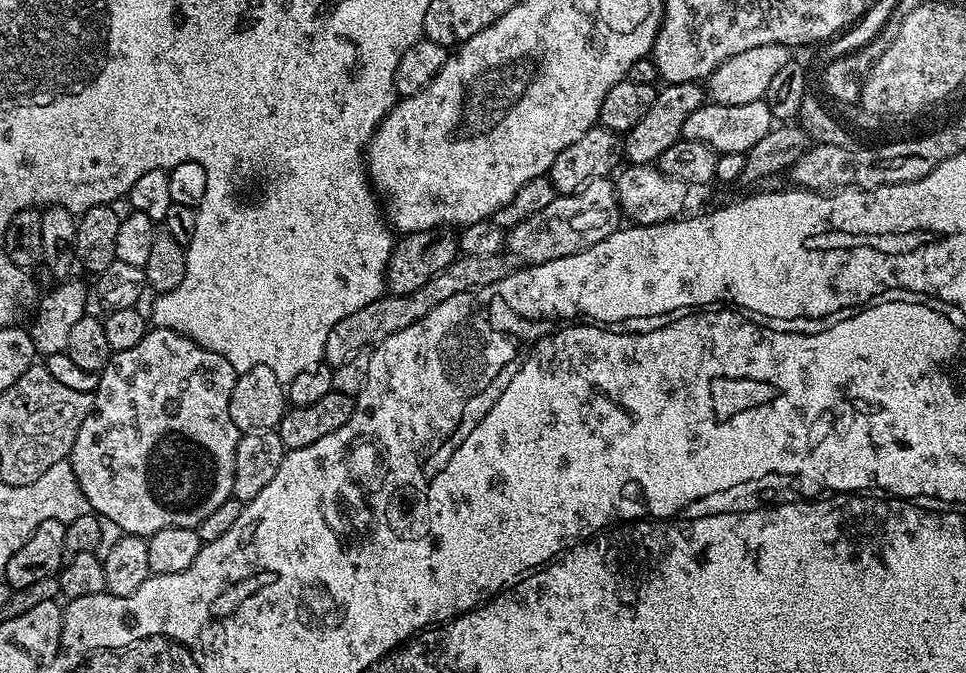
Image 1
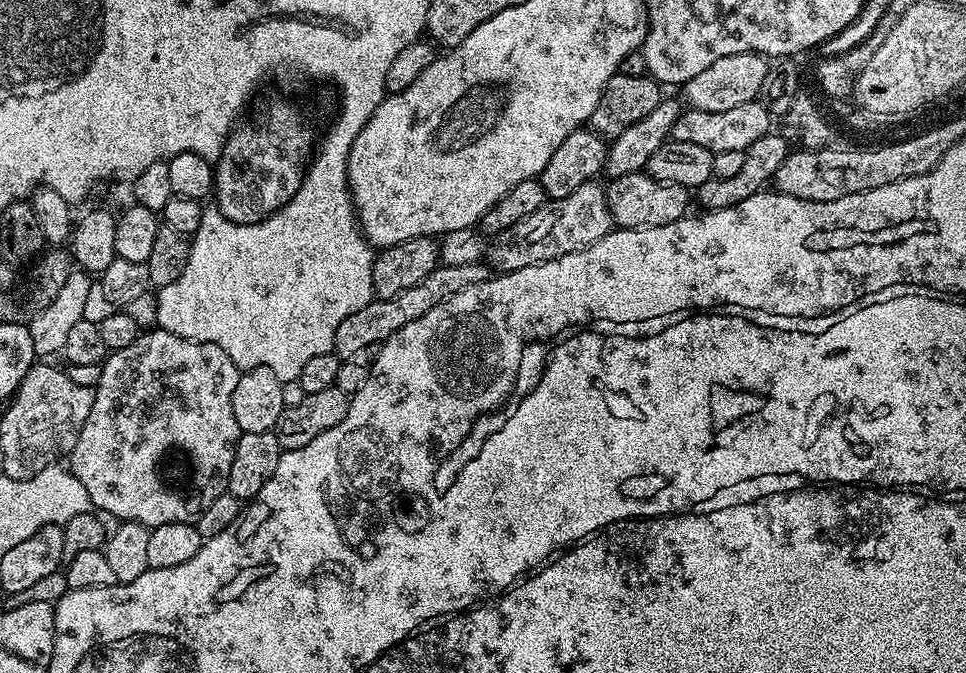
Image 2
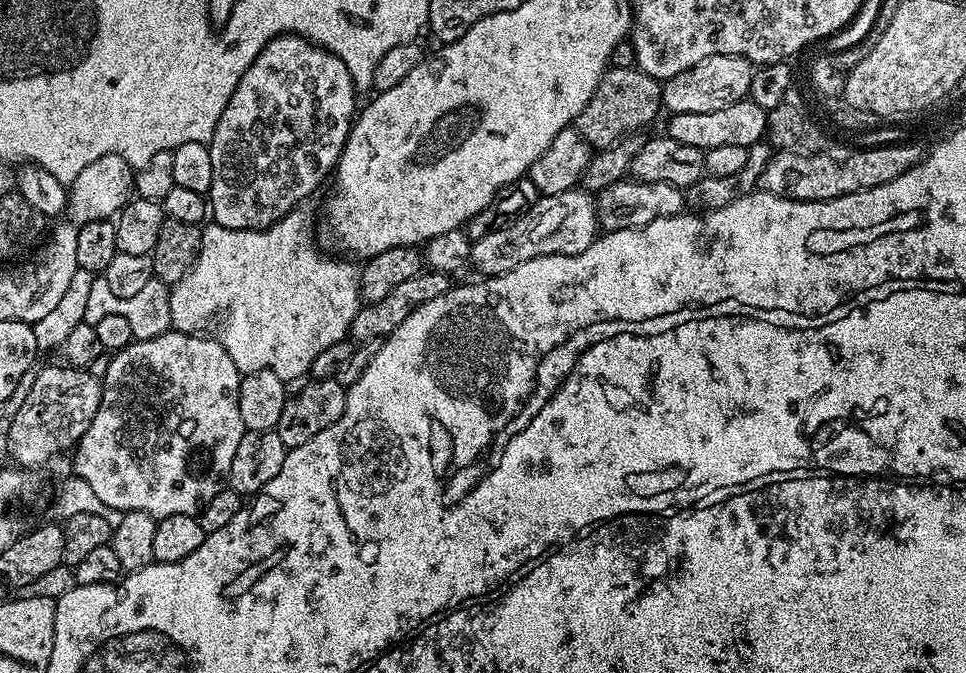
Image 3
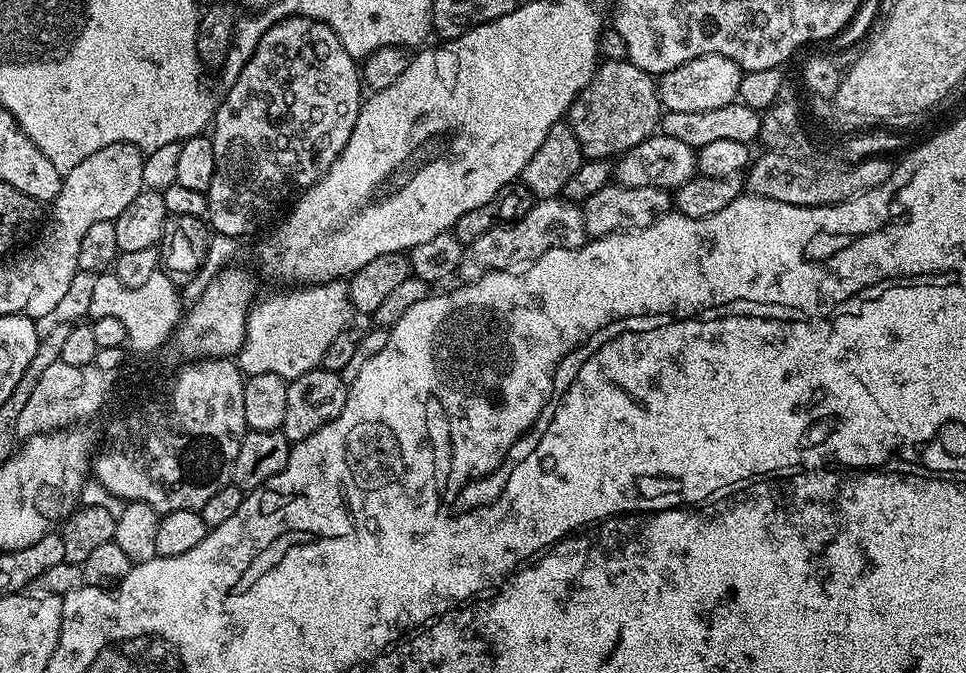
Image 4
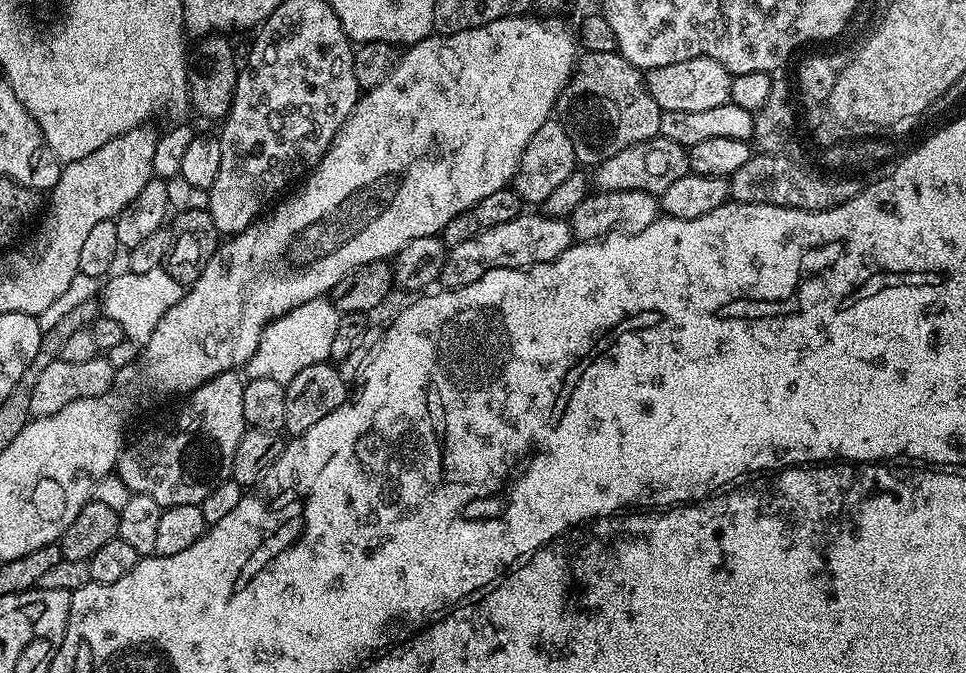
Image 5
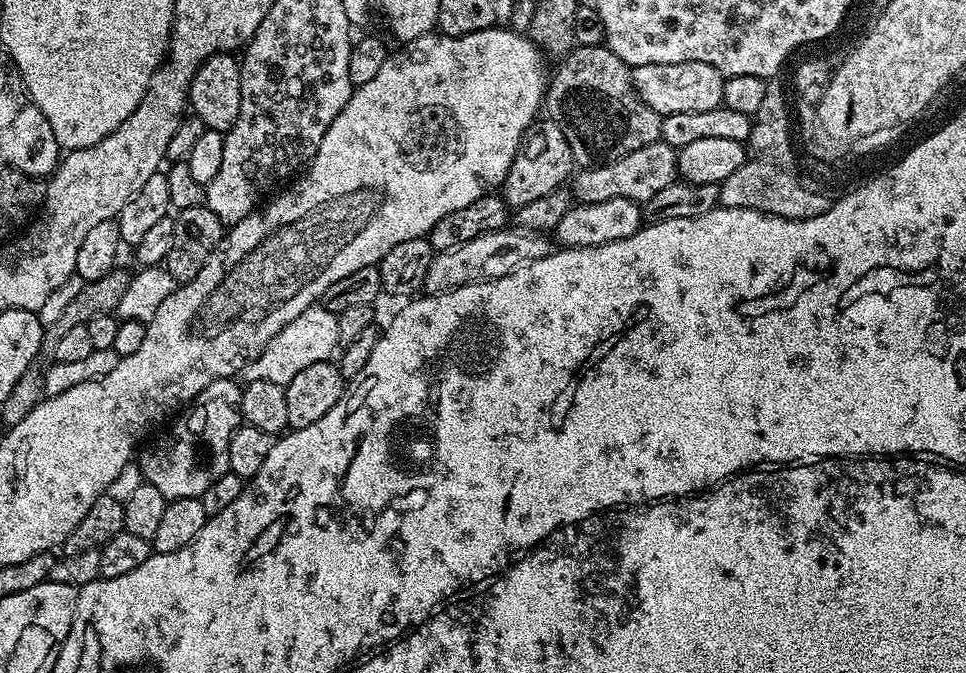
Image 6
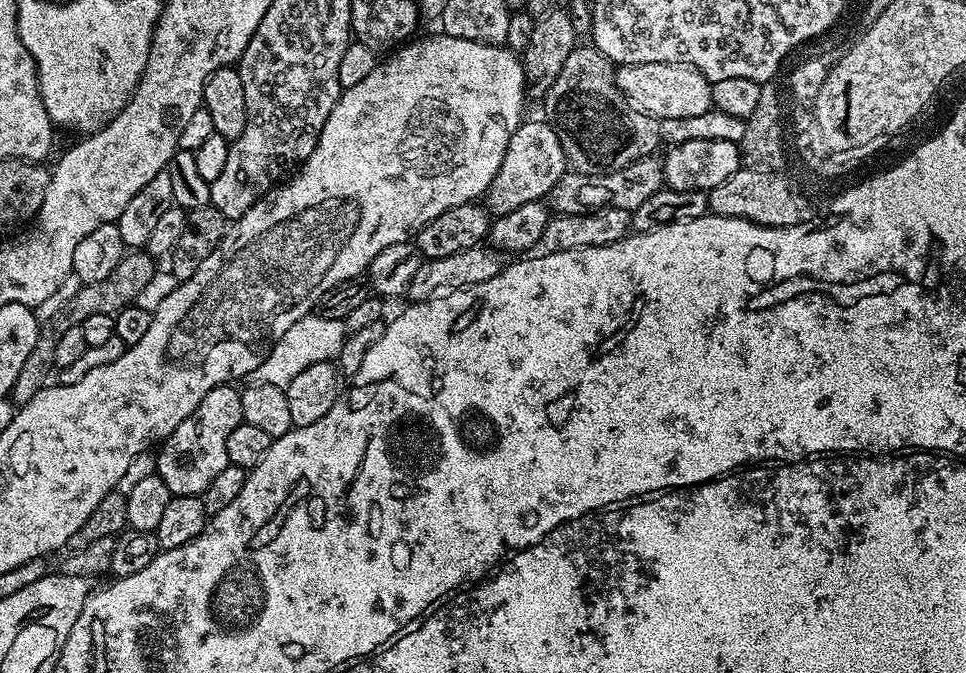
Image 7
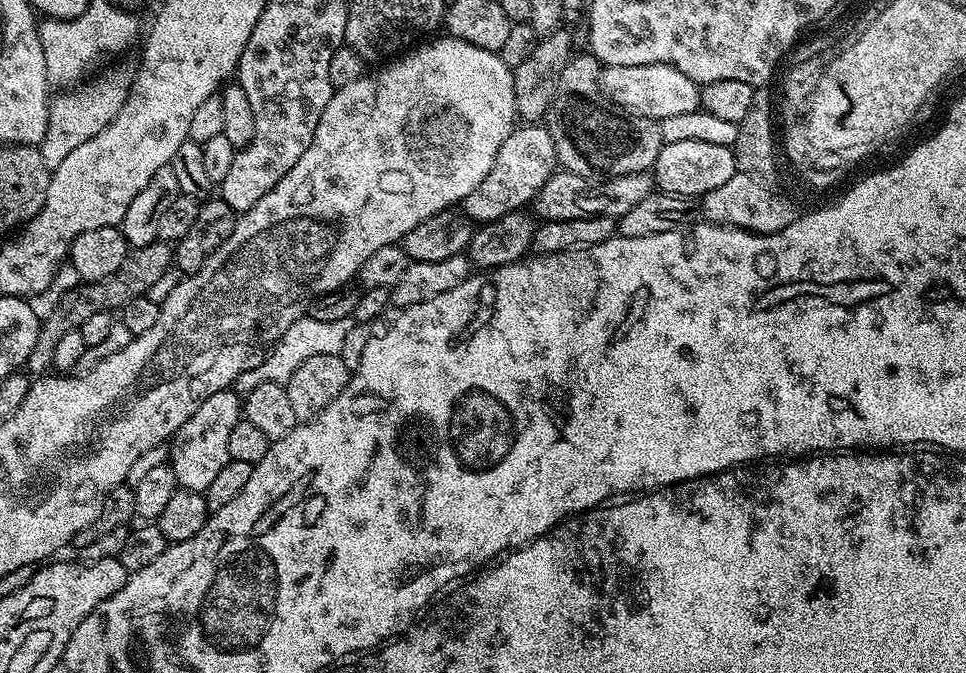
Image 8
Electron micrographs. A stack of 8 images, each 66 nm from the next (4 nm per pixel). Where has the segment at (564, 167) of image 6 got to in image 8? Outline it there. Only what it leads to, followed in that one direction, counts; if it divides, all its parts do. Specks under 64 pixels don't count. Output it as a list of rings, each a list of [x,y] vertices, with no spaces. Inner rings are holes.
[[[536,122],[513,127],[506,142],[498,146],[498,158],[494,158],[490,174],[486,174],[486,178],[482,178],[482,182],[478,182],[470,194],[466,194],[462,211],[477,225],[489,224],[492,220],[501,220],[506,214],[521,211],[535,201],[538,190],[542,190],[557,168],[554,138],[550,138],[547,127]]]

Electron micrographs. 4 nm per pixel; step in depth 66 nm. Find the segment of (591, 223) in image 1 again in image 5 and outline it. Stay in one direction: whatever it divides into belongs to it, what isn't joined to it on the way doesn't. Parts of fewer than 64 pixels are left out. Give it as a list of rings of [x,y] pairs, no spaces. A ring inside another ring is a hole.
[[[522,214],[494,230],[478,234],[470,242],[461,242],[459,246],[448,249],[448,257],[440,271],[439,283],[445,289],[470,286],[488,271],[489,268],[532,268],[536,264],[545,264],[562,255],[574,243],[572,226],[567,219],[558,216],[528,216]]]

